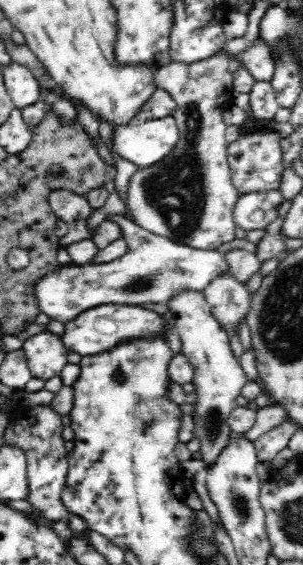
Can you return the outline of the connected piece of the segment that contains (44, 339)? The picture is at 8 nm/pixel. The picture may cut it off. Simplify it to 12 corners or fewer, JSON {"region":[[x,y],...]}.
{"region":[[51,331],[26,339],[35,378],[57,380],[68,364],[63,339]]}

